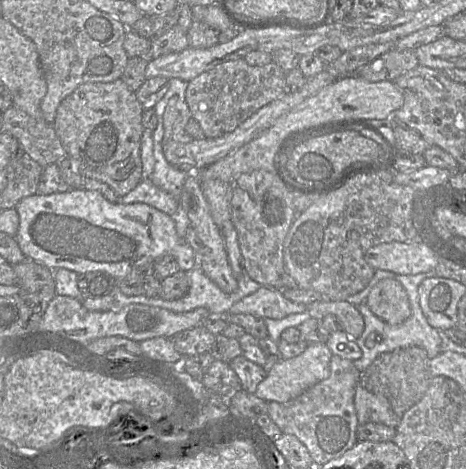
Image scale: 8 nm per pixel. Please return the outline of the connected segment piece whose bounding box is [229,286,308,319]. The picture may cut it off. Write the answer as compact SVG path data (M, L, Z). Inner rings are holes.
M260 287L256 292L236 302L229 314L251 314L262 318L282 319L291 314L306 312L308 305L285 298L282 290Z

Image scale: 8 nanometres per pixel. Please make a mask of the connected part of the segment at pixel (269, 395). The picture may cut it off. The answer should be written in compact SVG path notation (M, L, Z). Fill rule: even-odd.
M326 343L309 344L300 355L276 361L270 368L266 377L258 384L255 395L267 402L288 402L311 388L315 384L327 379L330 375L330 360L333 354Z

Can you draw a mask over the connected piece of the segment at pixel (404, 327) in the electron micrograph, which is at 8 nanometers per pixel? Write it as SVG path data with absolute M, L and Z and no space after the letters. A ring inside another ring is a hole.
M376 269L375 274L372 278L372 284L368 289L368 293L370 294L371 290L374 286L379 283L383 279L396 279L401 285L404 287L411 308L411 314L408 319L406 319L403 323L399 325L391 326L378 317L376 317L366 305L366 299L364 299L358 306L355 306L357 310L363 317L364 320L364 330L359 338L356 339L356 343L362 351L362 356L360 359L355 360L353 363L359 372L363 372L368 366L372 364L372 362L381 354L391 352L398 348L408 347L408 346L417 346L426 350L427 356L429 359L436 357L441 350L441 338L439 336L439 332L437 329L431 327L426 321L422 310L419 306L419 296L418 296L418 288L420 284L429 277L435 277L435 271L430 271L427 273L420 273L416 275L398 275L390 271ZM370 334L378 334L380 336L380 342L376 342L373 348L368 348L365 343L366 339Z

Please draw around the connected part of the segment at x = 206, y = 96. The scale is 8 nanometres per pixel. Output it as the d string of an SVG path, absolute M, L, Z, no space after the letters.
M244 58L228 60L188 82L186 101L207 138L221 137L235 130L257 110L285 93L286 72L274 61L252 66Z

